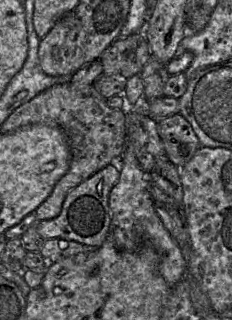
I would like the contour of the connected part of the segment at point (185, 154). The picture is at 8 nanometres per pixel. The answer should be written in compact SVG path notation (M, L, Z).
M180 114L157 121L166 156L177 167L184 166L201 147L190 123Z

